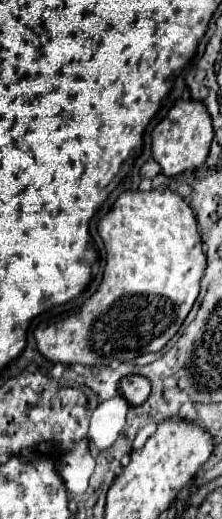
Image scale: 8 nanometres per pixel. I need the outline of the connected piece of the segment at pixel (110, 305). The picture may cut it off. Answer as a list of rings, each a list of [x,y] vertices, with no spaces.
[[[161,187],[161,191],[125,191],[99,221],[97,231],[107,251],[107,267],[97,293],[83,303],[79,313],[63,315],[63,319],[57,317],[51,323],[39,325],[33,333],[39,351],[51,363],[113,365],[131,361],[149,351],[161,351],[179,331],[199,295],[199,281],[205,273],[203,247],[195,213],[179,193],[169,187]]]

